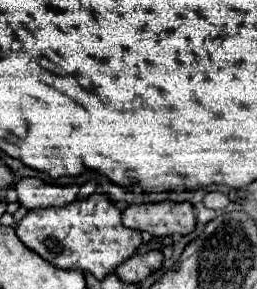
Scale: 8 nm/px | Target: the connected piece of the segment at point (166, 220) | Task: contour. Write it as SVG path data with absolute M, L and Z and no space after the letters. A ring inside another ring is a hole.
M149 202L129 204L123 210L123 224L145 230L151 236L189 234L195 228L195 212L189 202Z

